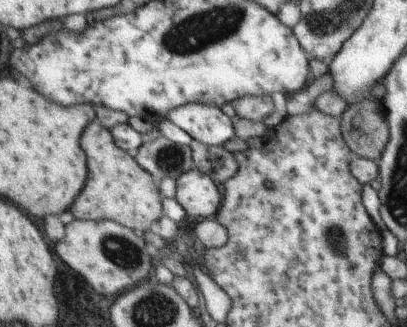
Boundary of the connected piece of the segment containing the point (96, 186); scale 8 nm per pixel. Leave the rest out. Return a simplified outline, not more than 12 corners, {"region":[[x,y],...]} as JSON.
{"region":[[92,121],[88,178],[70,206],[141,235],[164,212],[159,187]]}

